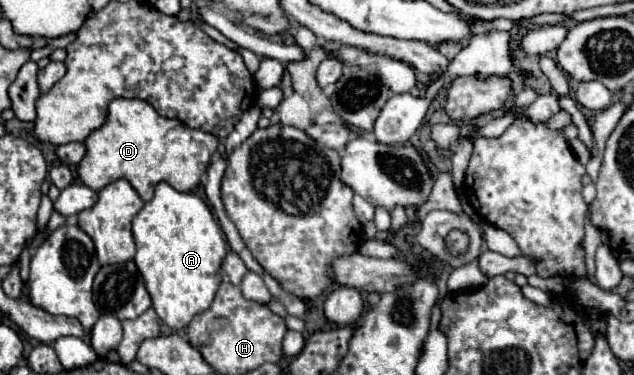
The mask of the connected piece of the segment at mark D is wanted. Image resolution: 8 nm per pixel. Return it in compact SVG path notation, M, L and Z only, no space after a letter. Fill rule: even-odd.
M118 97L118 99L110 101L108 117L106 117L104 125L98 127L96 131L92 131L86 137L84 145L86 145L86 155L78 163L76 173L86 187L90 187L94 191L100 191L108 183L124 177L140 193L142 201L150 201L150 197L154 193L154 185L158 185L160 181L170 183L178 191L192 191L200 183L200 177L206 173L210 157L214 155L214 151L218 147L218 139L214 135L206 133L206 131L190 129L190 127L182 125L182 121L178 121L178 119L160 117L154 111L154 107L148 105L142 99L122 99L122 97Z

